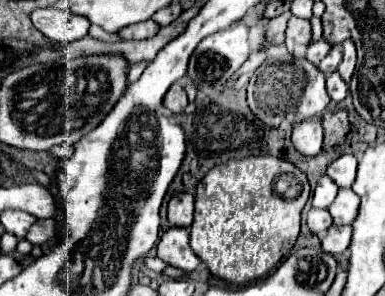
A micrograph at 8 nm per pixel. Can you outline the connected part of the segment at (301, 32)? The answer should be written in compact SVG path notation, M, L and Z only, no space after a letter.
M291 16L289 26L287 26L287 40L285 40L289 52L293 52L293 48L299 46L299 44L307 46L309 42L311 42L311 24L309 24L309 20Z

